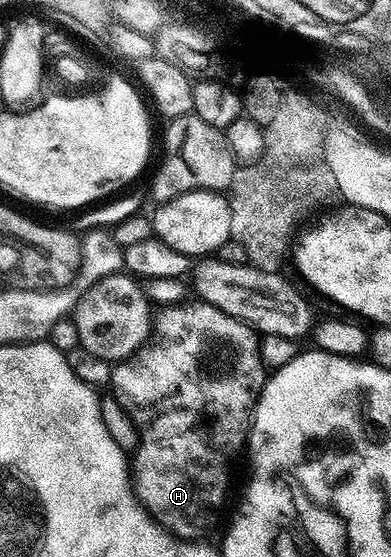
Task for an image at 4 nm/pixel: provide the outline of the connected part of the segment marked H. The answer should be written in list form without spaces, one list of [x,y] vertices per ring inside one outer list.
[[[186,302],[182,305],[168,306],[159,313],[158,319],[154,324],[154,339],[150,346],[145,346],[136,352],[135,355],[121,360],[112,369],[112,383],[110,385],[111,395],[115,396],[116,401],[128,412],[128,416],[136,423],[136,433],[140,435],[138,447],[130,456],[130,483],[132,491],[136,493],[136,498],[142,505],[145,512],[152,517],[155,523],[159,524],[165,532],[172,533],[173,536],[195,541],[208,527],[215,518],[215,508],[220,508],[224,504],[224,499],[228,496],[228,467],[232,464],[232,459],[236,456],[236,451],[245,447],[250,421],[252,419],[252,409],[254,401],[260,396],[264,388],[266,379],[266,369],[260,361],[259,341],[257,333],[238,318],[230,318],[222,310],[203,302]]]

